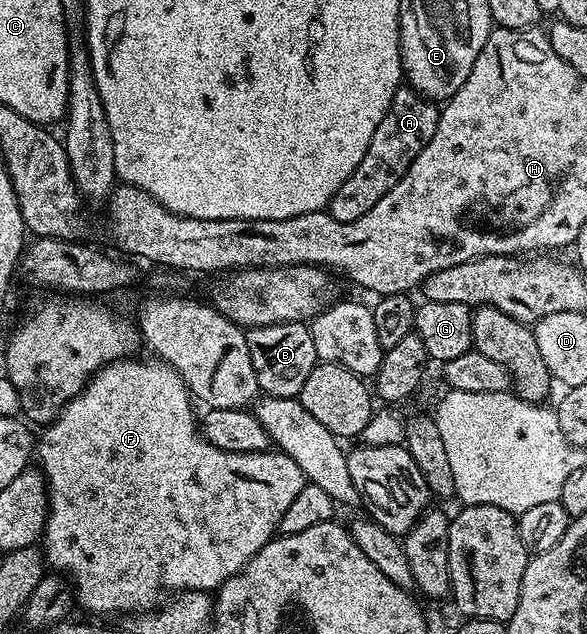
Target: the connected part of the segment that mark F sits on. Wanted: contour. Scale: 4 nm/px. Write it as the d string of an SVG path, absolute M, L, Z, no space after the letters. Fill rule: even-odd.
M153 356L141 357L120 358L118 362L98 370L85 387L58 412L56 418L42 429L45 431L39 434L35 442L35 462L45 476L45 485L49 491L49 514L45 517L43 535L44 561L48 565L50 562L54 566L50 567L64 575L75 587L76 605L93 614L129 616L134 612L148 612L162 601L161 593L164 590L215 592L275 537L283 520L283 512L291 508L295 496L299 496L307 484L299 464L295 464L291 456L276 449L270 448L263 452L223 452L223 448L215 448L215 444L211 444L201 433L198 415L193 415L194 399L175 368Z

